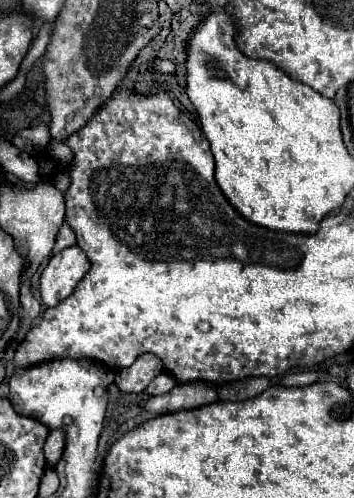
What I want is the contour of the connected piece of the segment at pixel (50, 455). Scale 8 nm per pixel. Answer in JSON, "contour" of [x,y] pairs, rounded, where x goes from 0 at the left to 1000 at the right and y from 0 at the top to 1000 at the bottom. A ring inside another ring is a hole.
{"contour":[[[178,859],[167,863],[144,863],[127,888],[127,920],[133,928],[155,940],[155,932],[172,924],[178,916],[178,900],[184,900],[184,867]]]}

